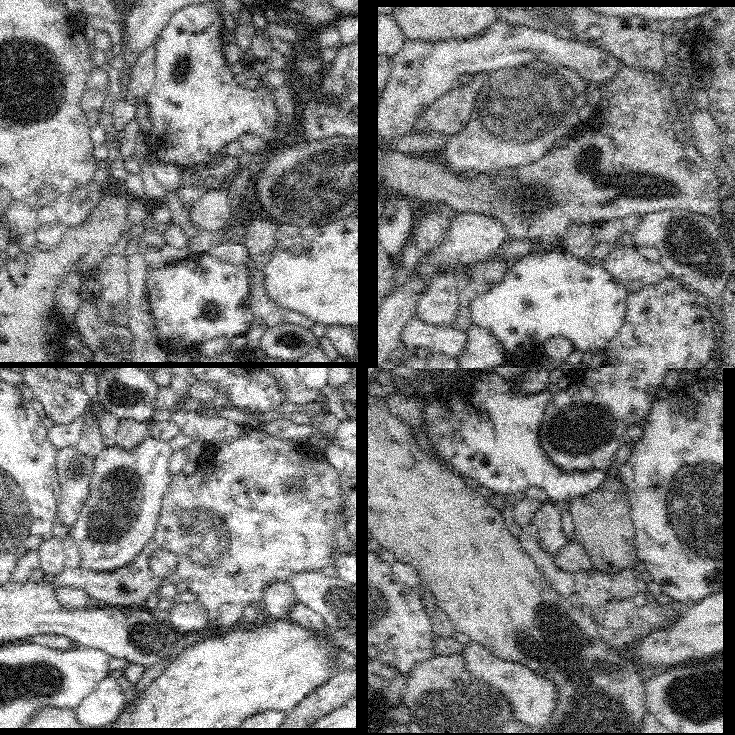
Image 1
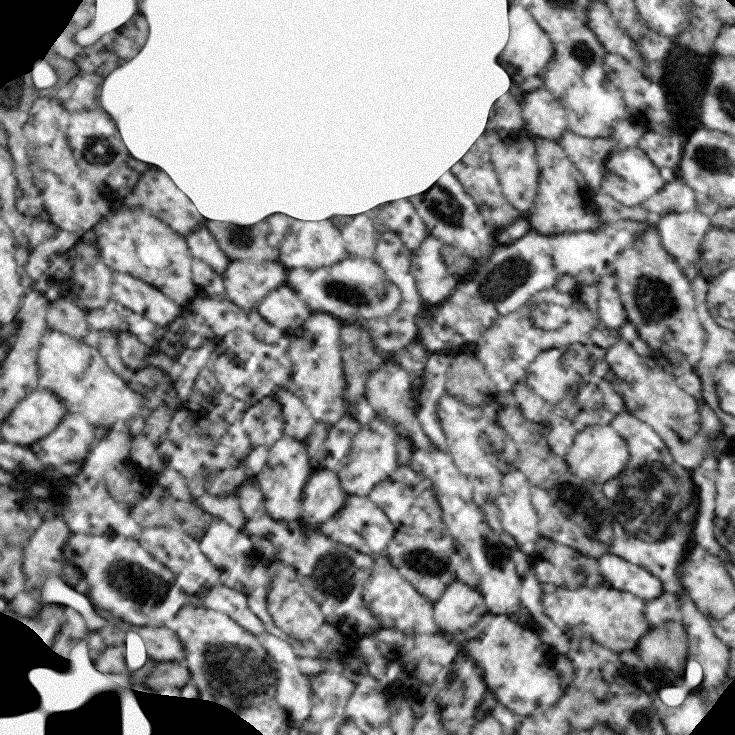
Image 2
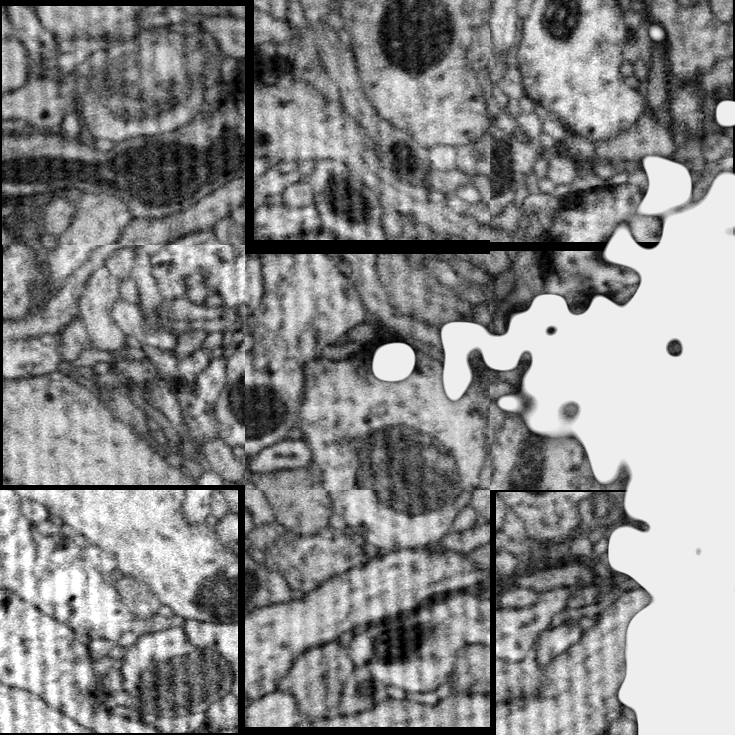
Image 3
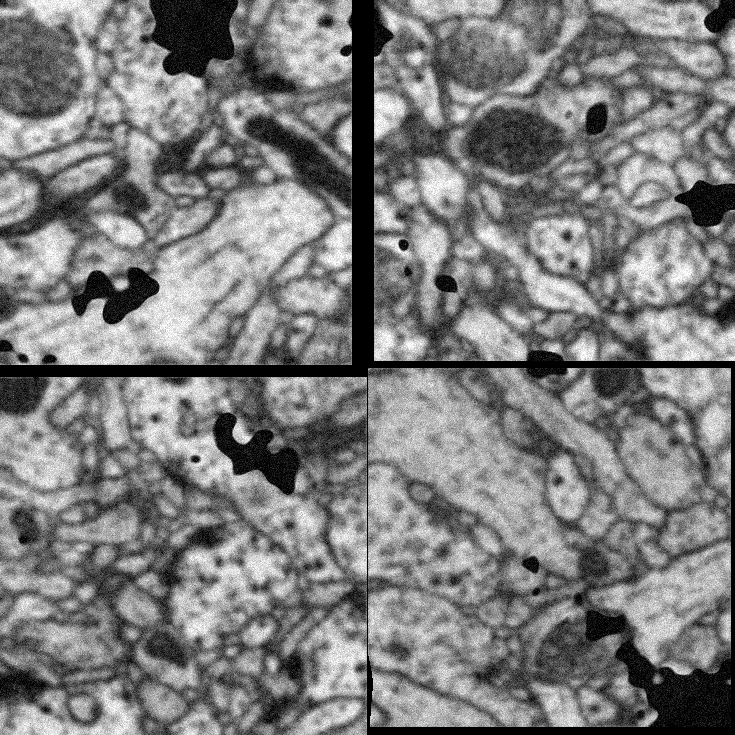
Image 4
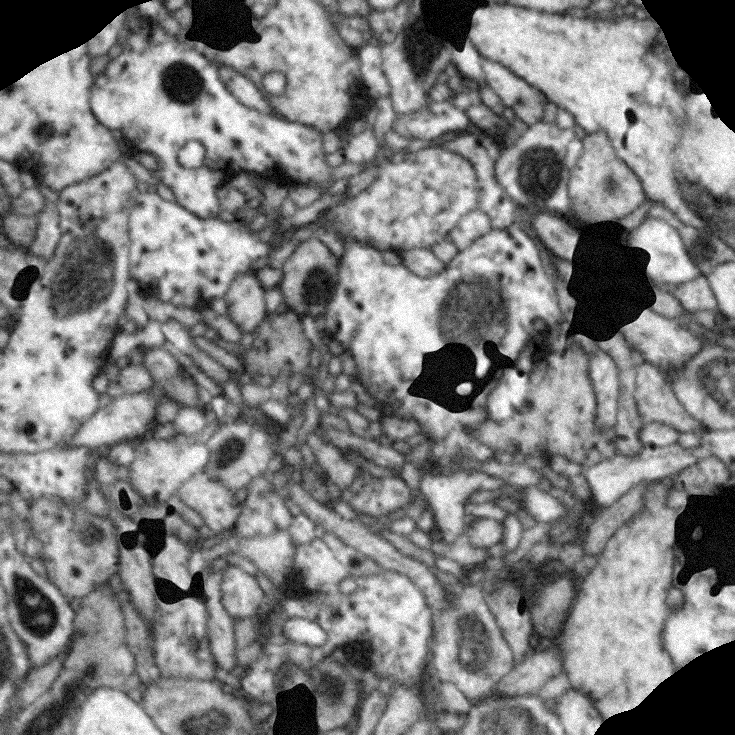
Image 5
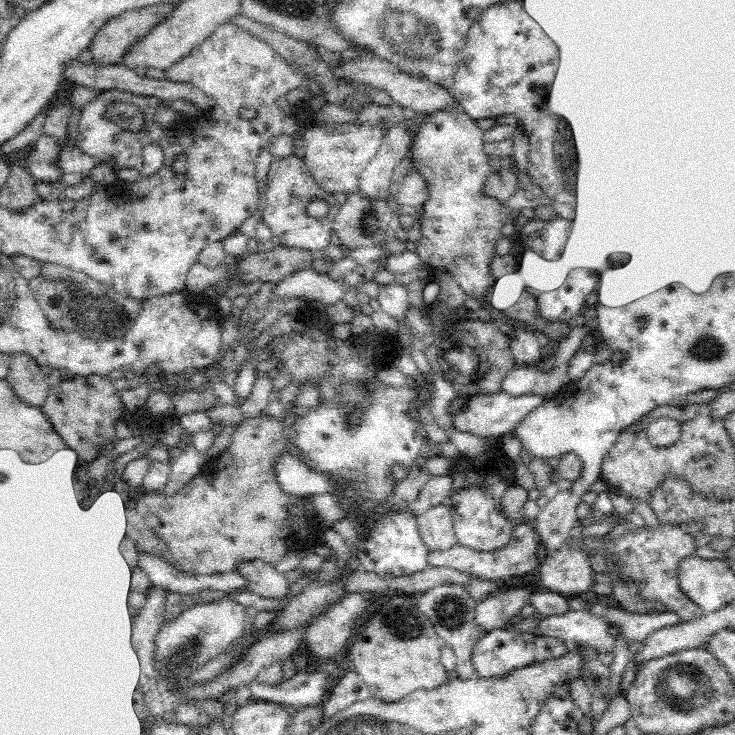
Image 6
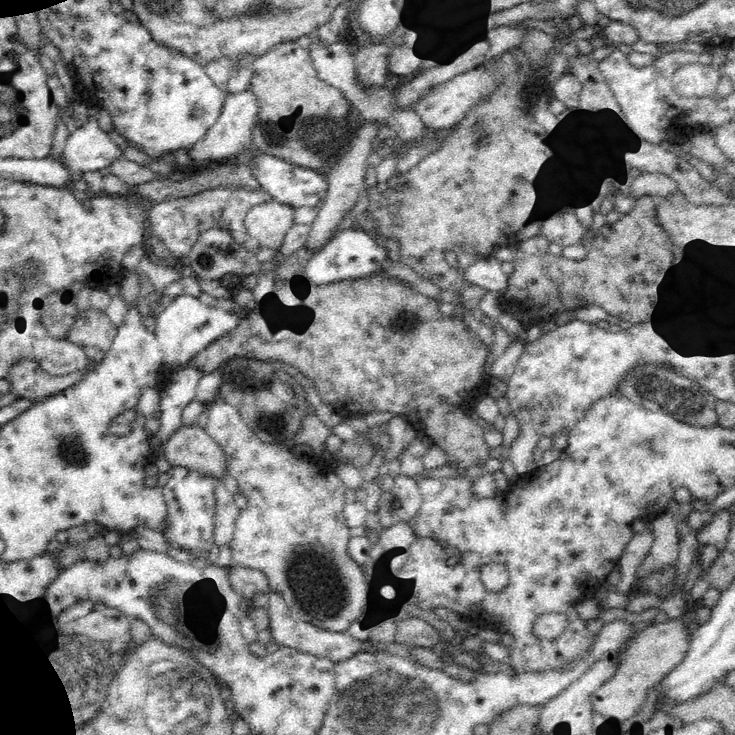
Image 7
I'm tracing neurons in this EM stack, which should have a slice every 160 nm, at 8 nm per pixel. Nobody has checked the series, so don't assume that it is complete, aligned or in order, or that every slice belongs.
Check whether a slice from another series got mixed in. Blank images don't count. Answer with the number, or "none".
2

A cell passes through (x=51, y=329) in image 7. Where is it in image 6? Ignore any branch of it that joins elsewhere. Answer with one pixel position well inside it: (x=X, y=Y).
(x=675, y=503)

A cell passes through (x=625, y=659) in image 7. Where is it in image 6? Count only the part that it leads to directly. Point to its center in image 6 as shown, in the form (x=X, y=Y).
(x=108, y=47)

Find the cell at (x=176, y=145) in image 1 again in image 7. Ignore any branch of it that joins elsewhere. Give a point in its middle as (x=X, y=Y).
(x=281, y=696)

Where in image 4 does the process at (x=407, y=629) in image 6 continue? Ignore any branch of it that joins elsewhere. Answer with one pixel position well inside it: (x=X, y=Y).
(x=97, y=258)

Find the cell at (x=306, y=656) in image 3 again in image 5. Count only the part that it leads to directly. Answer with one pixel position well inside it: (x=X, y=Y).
(x=697, y=293)

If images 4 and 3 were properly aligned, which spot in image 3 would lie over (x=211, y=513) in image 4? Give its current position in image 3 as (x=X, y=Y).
(x=594, y=172)

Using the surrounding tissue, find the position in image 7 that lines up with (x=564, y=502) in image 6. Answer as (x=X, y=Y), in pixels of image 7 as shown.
(x=150, y=271)

